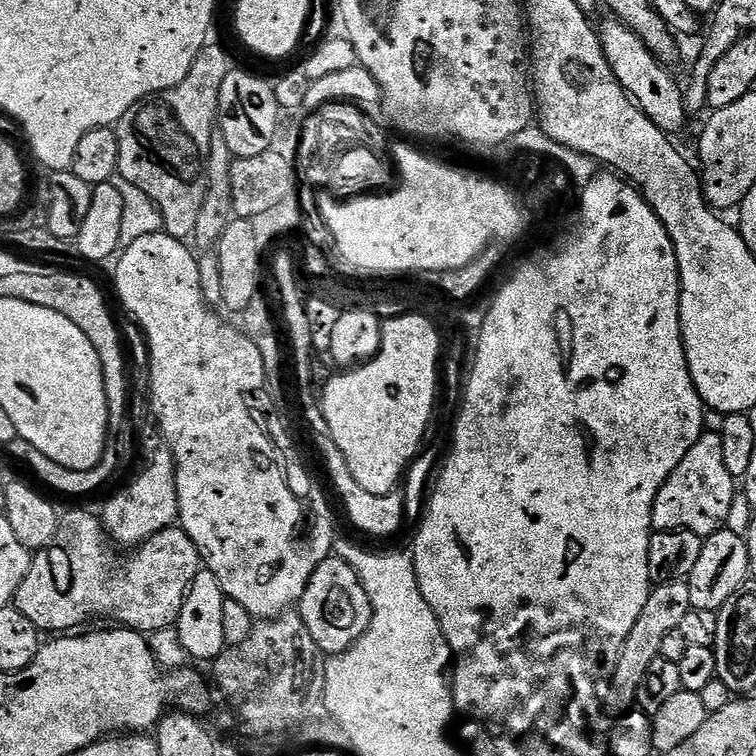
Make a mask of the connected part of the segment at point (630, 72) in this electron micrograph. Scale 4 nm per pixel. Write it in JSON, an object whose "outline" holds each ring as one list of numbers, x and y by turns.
{"outline":[[608,18,604,25,599,25,598,33,614,78,624,87,628,97,640,107,642,114,664,132,675,134,682,131,689,109,686,107,685,93,681,85,680,88,676,85,675,78,668,73,669,69,650,54,642,40,620,20]]}

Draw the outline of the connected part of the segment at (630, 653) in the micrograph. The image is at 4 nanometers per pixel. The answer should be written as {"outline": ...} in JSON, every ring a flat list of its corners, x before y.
{"outline":[[683,579,665,580,653,587,646,606,642,606,642,614,638,614,638,622,634,622,634,630,630,630,630,638,626,638,622,646,622,654,618,654,618,662,606,684,606,708,612,714,623,714,635,705,642,677,646,675,650,662,660,656,662,638,666,638,670,630,679,628,682,618,686,618,692,609,690,590]]}

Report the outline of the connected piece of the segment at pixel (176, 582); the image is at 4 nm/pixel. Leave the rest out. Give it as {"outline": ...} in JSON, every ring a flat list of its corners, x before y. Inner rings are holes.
{"outline":[[88,512,63,513,52,543,32,556,26,578,22,578,16,591,14,606,19,612,26,614,26,618,30,618,30,622,34,622,34,626,44,634,64,634,69,630,79,629,76,628,79,624,84,624,95,616,109,616,117,625,141,634,173,627,194,578,202,571,198,546,194,546,183,528,173,526,133,547,129,556,119,556,116,551,117,545,104,531,99,515,91,516]]}

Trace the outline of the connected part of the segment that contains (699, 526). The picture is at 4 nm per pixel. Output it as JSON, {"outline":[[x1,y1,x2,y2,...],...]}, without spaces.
{"outline":[[705,431,658,490,652,507,652,527,657,532,690,530,705,538,712,536,727,525,724,523,732,512,736,492,738,496,737,481,726,470,720,433]]}

